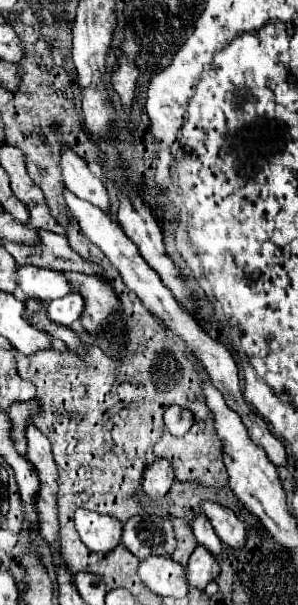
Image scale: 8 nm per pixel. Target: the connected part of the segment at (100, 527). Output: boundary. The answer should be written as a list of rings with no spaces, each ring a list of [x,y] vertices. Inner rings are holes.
[[[78,508],[76,510],[76,530],[88,550],[110,552],[120,542],[122,522],[112,516],[104,516],[104,514]]]

